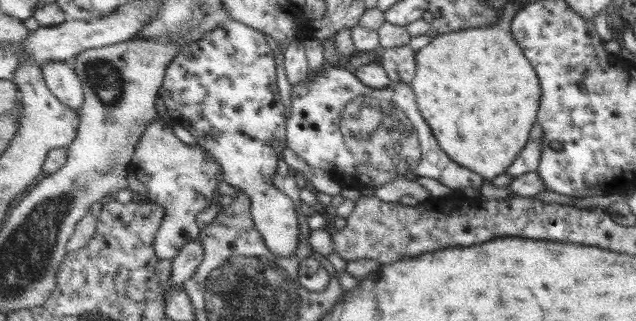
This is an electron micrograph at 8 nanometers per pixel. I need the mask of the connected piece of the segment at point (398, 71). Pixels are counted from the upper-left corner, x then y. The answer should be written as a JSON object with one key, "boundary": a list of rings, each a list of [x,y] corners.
{"boundary":[[[407,45],[385,49],[380,64],[385,67],[392,82],[411,84],[417,74],[416,51],[411,50]]]}

